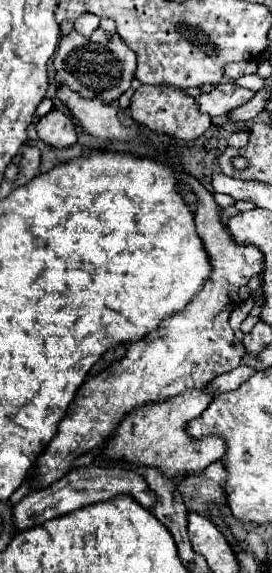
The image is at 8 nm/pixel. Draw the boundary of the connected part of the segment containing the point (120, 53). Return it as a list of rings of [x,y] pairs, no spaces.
[[[101,27],[95,29],[89,37],[77,31],[63,35],[53,63],[59,83],[67,85],[83,99],[97,97],[103,103],[117,101],[131,87],[131,79],[135,77],[135,51],[131,51],[117,33],[107,35]]]

